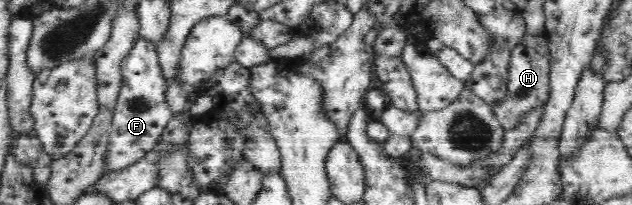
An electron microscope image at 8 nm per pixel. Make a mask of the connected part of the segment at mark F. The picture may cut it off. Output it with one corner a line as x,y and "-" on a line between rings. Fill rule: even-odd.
139,36
130,53
122,60
121,70
123,82
111,123
105,173
120,171
146,157
146,153
152,151
160,141
173,116
165,102
167,84
159,64
157,45
152,40

